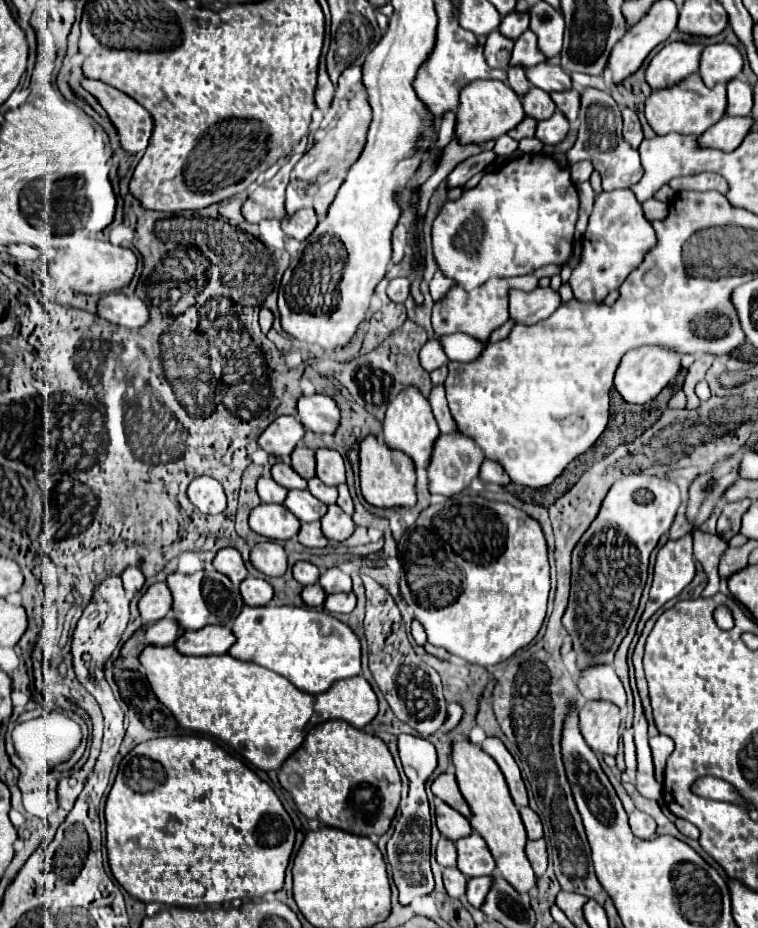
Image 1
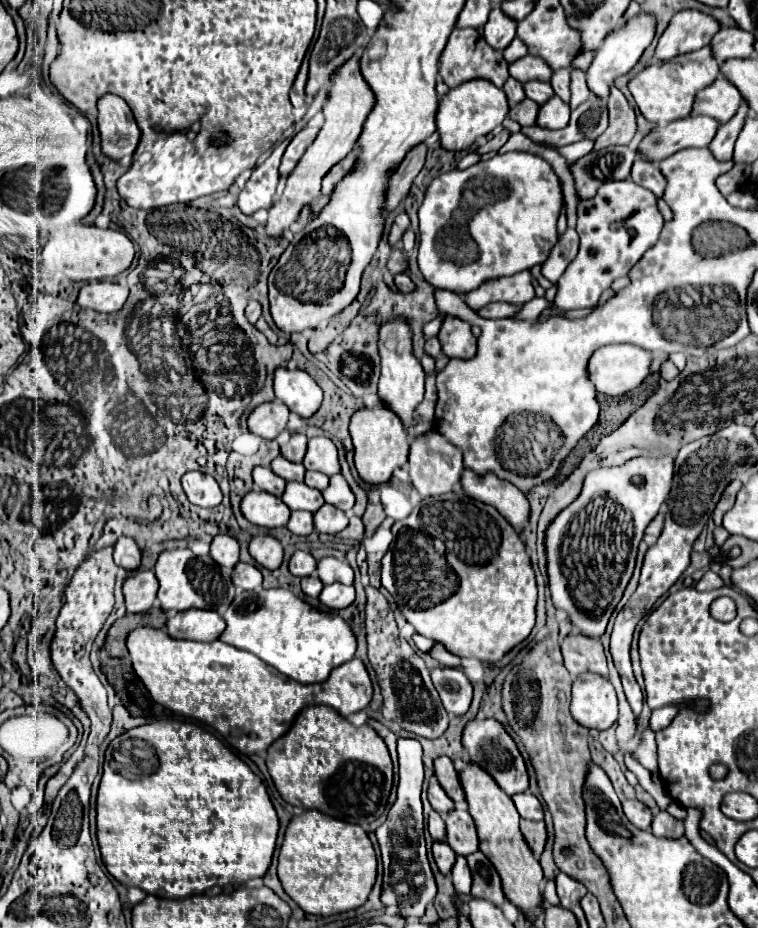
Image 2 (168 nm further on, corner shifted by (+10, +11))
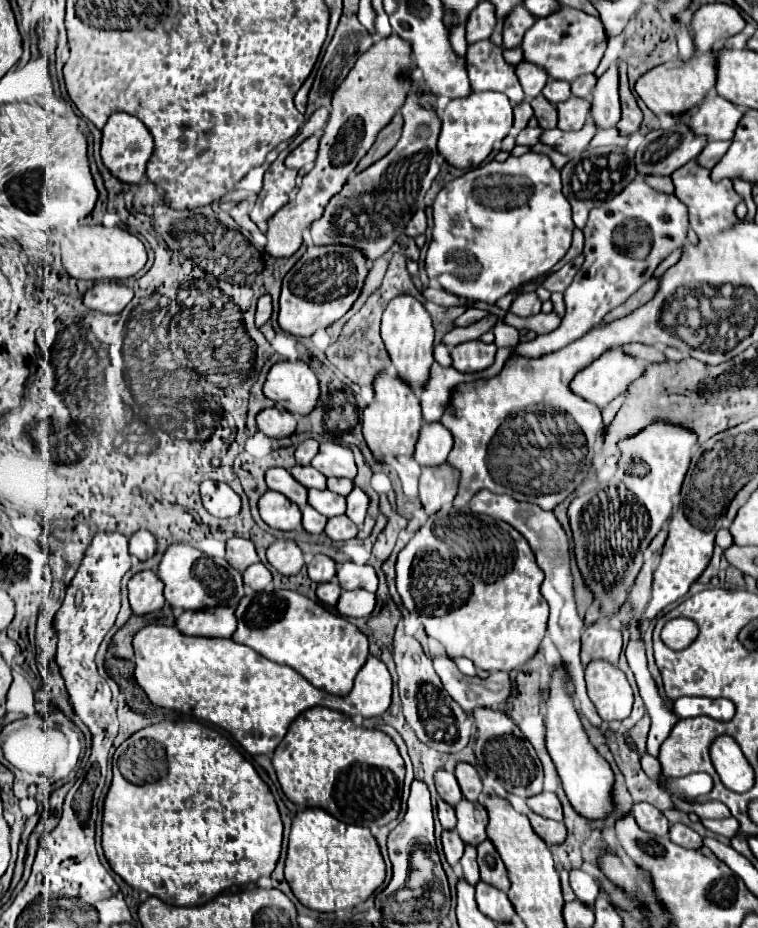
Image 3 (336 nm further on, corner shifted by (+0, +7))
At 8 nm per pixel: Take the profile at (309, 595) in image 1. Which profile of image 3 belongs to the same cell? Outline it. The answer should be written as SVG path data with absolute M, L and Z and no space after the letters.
M336 580L318 584L318 588L316 588L316 596L318 596L318 600L324 602L324 604L330 604L330 606L334 606L334 604L338 602L340 592L342 592L342 588L340 588L340 584L338 584Z

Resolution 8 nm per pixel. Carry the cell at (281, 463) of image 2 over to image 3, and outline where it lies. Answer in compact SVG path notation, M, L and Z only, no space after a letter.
M296 464L290 474L306 488L316 488L316 490L324 490L326 488L326 478L312 466L300 466Z

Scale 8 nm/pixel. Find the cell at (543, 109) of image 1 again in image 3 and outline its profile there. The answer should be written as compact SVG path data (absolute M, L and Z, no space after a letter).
M550 80L550 82L544 86L542 94L544 94L544 98L546 98L548 102L552 102L552 104L564 102L564 100L568 100L568 98L572 96L570 84L568 84L568 82L562 82L562 80Z

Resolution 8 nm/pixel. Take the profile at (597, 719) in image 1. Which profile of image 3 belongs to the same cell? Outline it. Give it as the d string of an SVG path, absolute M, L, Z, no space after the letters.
M596 660L586 666L586 688L604 722L624 720L630 716L634 696L624 672L620 672L618 666L606 664L604 660Z

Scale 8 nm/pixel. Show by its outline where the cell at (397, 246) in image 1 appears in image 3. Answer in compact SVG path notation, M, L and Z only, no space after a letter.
M418 210L406 226L406 236L416 238L418 234L424 234L424 230L426 230L426 214L424 214L424 210Z

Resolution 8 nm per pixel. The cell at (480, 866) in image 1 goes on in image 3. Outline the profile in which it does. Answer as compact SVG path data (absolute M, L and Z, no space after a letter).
M460 800L456 806L456 816L458 816L458 834L464 840L464 844L478 846L480 842L486 840L486 810L480 802L468 802Z

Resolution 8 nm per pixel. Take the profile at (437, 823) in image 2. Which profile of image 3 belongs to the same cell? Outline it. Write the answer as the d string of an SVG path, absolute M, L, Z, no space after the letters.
M438 800L438 818L444 830L454 830L456 828L456 814L454 808L450 804L446 804L444 800Z

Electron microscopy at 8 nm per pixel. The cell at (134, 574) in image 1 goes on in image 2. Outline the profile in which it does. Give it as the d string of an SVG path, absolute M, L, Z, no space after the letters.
M122 536L116 544L114 544L114 562L126 570L136 570L140 566L140 558L142 552L136 544L136 540L132 540L130 536Z

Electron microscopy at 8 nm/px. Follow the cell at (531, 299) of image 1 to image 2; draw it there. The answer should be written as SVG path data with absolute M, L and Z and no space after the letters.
M494 302L484 306L482 310L478 310L476 314L480 314L482 318L510 318L520 310L520 306L510 306L510 304L502 304L502 302Z

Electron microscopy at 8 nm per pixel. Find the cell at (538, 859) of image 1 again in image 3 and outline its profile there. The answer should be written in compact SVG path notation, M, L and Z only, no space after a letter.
M528 812L528 818L530 818L530 824L534 828L534 832L548 844L548 846L556 846L556 844L562 844L564 838L566 838L566 826L562 822L556 822L556 820L546 820L542 816L536 816L532 812Z

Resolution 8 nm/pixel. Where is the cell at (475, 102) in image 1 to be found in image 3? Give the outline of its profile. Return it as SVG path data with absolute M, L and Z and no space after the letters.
M472 92L466 98L450 100L442 112L442 132L438 150L448 164L456 168L474 168L492 152L494 144L504 140L512 128L512 106L502 92Z

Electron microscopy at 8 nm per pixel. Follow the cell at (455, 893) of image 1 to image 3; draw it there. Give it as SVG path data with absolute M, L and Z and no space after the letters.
M442 832L442 846L444 846L444 854L446 854L446 860L450 866L456 866L458 860L462 858L464 854L464 844L458 836L458 832Z

